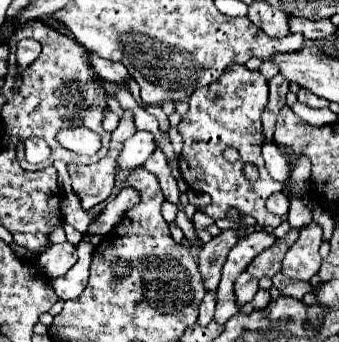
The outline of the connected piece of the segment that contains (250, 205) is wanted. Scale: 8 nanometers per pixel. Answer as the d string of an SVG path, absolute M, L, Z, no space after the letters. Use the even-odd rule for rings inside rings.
M230 66L216 82L208 84L206 88L198 88L188 100L190 110L178 126L178 132L184 138L184 150L180 154L180 172L192 190L208 194L212 198L210 206L206 206L202 212L212 216L214 220L224 218L228 208L238 208L242 214L252 214L262 228L264 226L276 228L282 222L280 216L270 214L264 206L268 196L284 188L284 184L272 180L272 176L264 168L264 160L260 154L260 148L264 144L260 114L266 102L268 102L266 78L258 70L250 72L246 66ZM228 146L240 152L240 160L234 164L226 162L222 156L222 152ZM244 162L252 162L260 168L258 182L248 182L244 178L242 174Z

